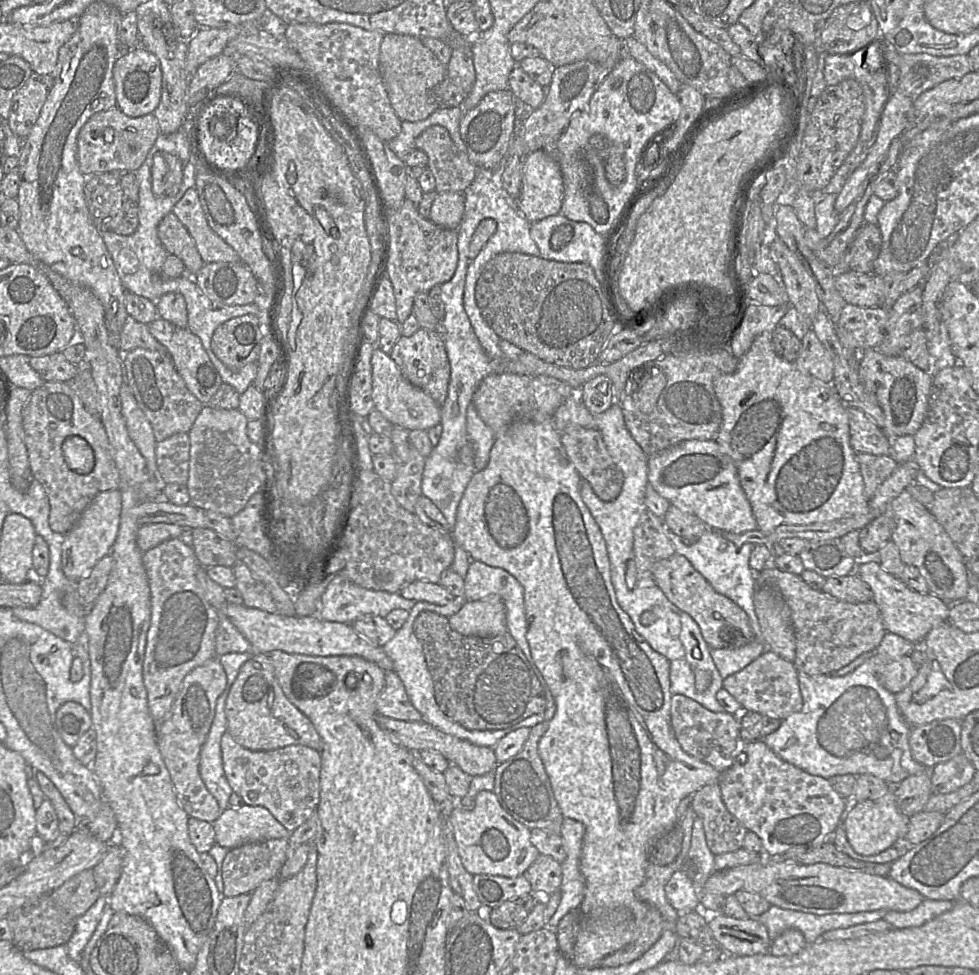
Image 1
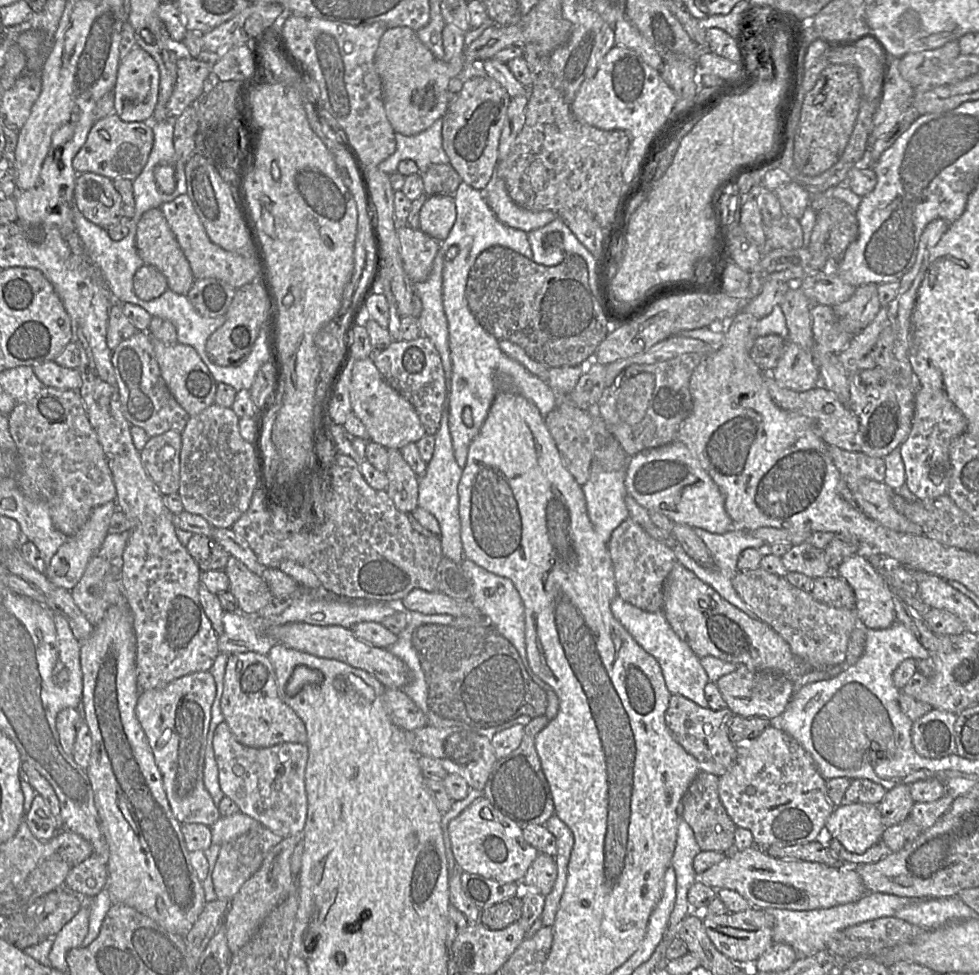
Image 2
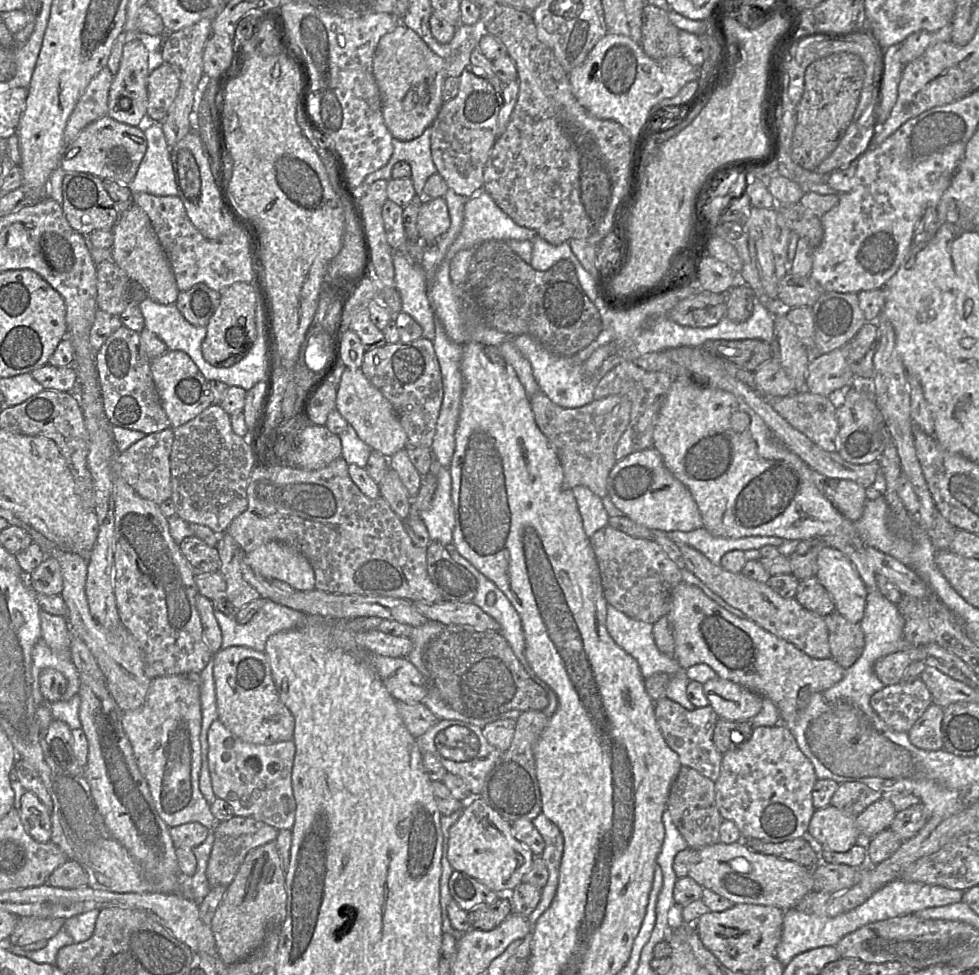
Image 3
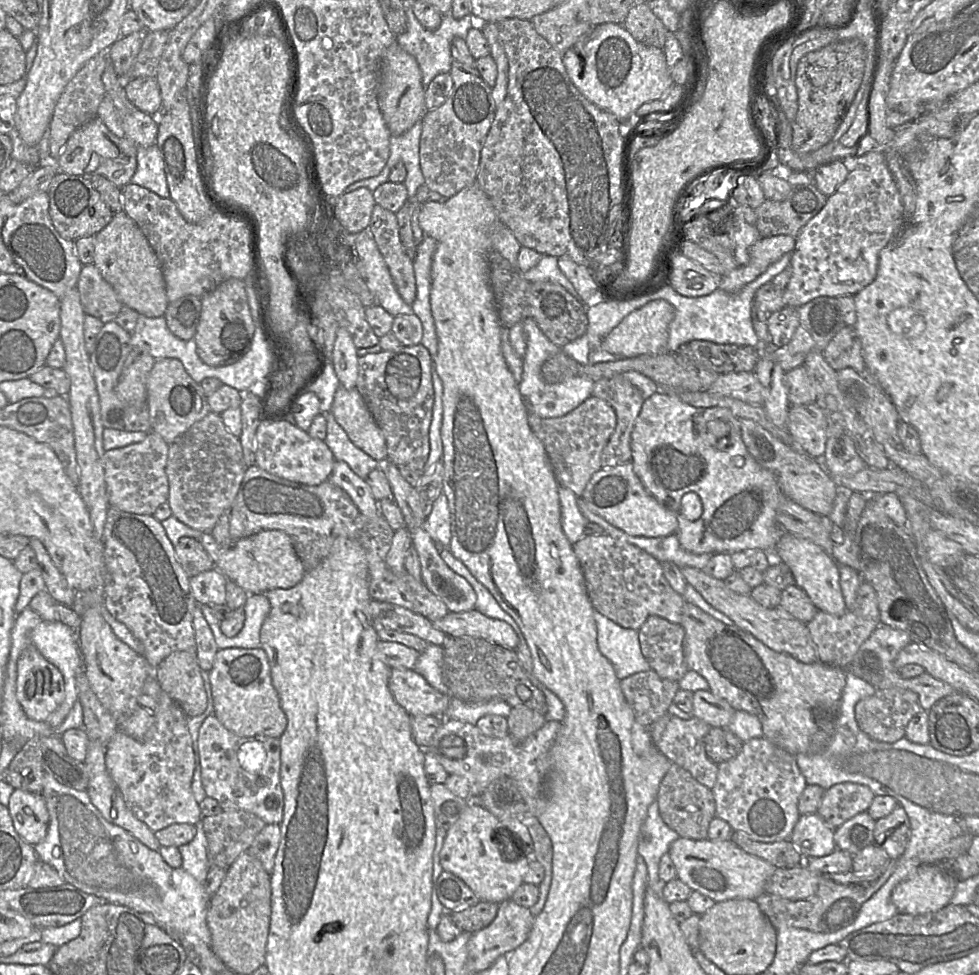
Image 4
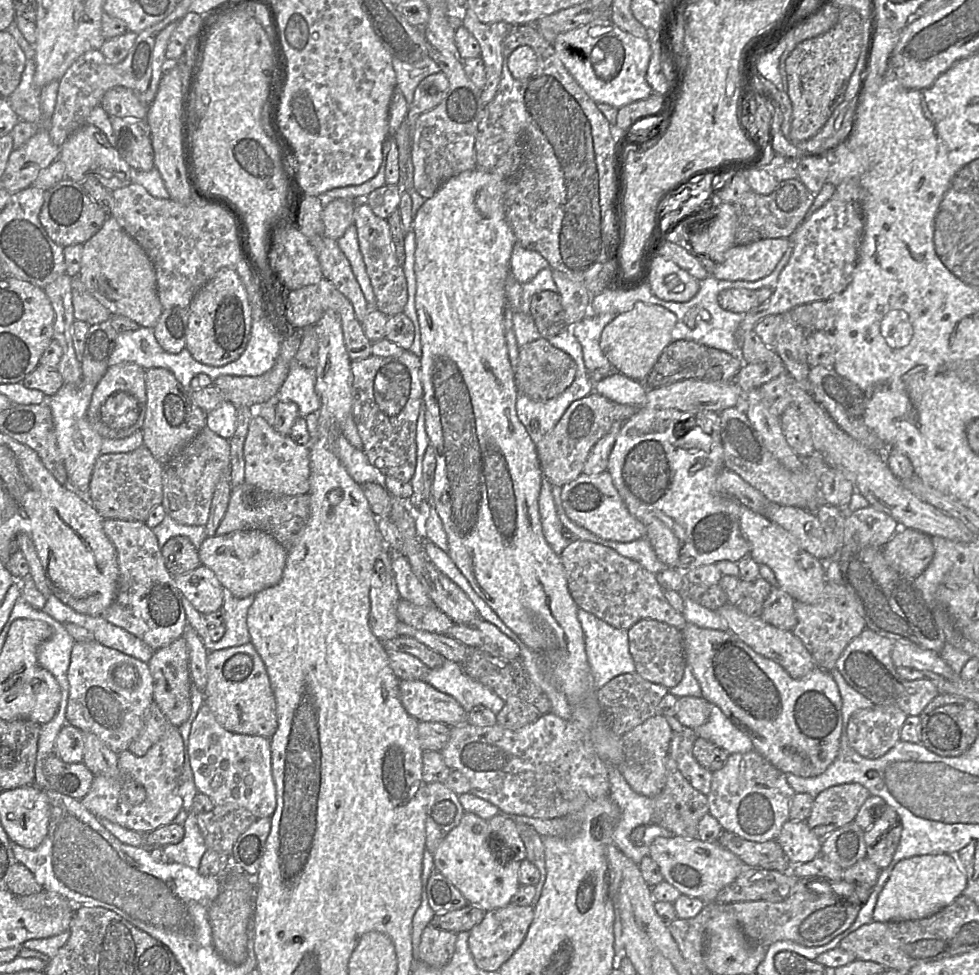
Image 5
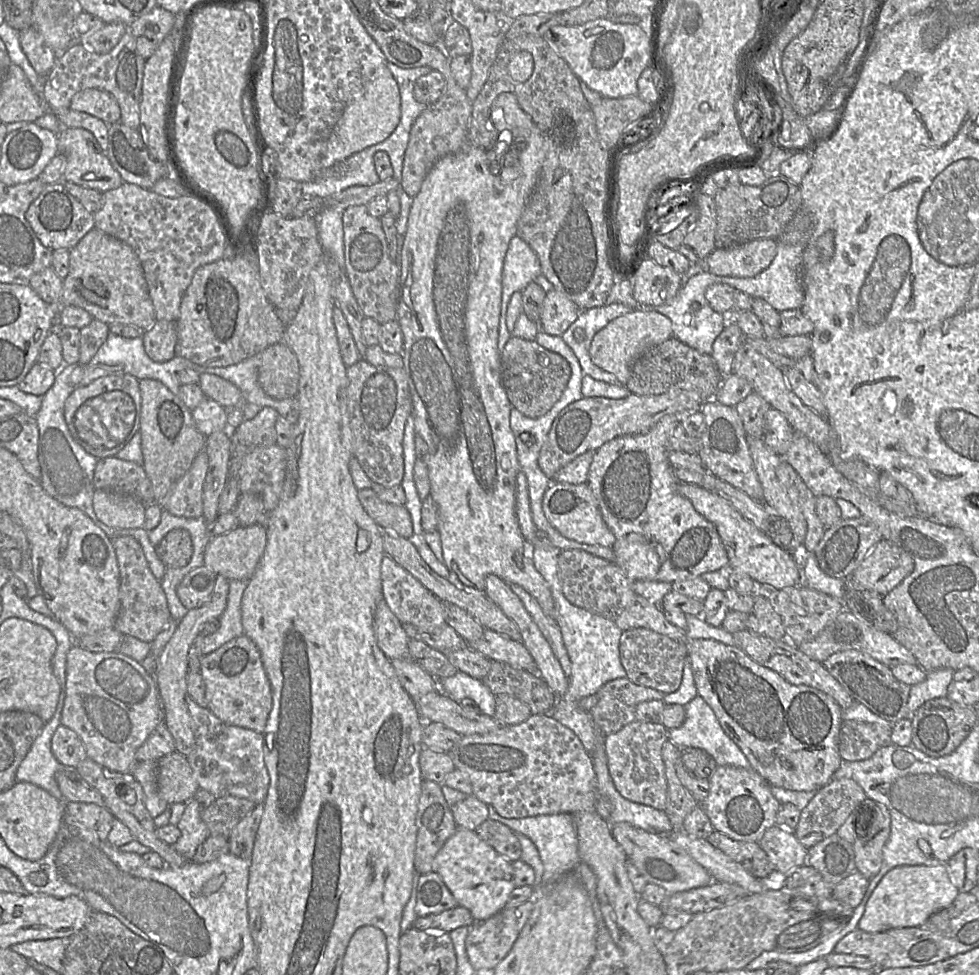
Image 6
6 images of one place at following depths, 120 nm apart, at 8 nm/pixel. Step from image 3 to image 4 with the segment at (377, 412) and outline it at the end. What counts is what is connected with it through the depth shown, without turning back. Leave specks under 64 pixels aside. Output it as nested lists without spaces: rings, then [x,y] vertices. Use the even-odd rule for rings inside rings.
[[[340,385],[334,396],[331,412],[356,447],[378,462],[389,462],[385,438],[356,388],[346,389]]]

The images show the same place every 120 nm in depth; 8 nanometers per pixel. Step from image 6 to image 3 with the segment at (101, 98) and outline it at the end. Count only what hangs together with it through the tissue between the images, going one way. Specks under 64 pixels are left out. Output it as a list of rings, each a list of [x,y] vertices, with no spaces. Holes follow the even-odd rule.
[[[168,63],[153,69],[148,77],[147,116],[154,122],[162,122],[175,100],[180,86],[179,76]]]

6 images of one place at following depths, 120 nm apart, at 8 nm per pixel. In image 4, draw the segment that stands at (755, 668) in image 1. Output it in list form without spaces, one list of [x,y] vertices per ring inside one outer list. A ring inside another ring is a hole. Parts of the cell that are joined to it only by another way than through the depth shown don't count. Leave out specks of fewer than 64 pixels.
[[[698,690],[693,692],[693,706],[691,714],[710,727],[727,727],[735,710],[729,703],[716,697],[709,690]]]

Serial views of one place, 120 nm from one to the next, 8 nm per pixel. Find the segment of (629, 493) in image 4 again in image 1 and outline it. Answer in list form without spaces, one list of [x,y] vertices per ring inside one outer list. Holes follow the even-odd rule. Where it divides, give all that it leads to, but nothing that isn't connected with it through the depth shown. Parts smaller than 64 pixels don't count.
[[[715,440],[683,441],[649,456],[648,483],[671,505],[701,519],[709,529],[743,533],[758,529],[751,505],[743,491],[733,459]]]

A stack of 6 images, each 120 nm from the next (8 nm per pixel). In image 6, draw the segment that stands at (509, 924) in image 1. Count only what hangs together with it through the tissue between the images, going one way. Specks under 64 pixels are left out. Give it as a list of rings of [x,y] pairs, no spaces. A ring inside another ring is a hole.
[[[460,905],[436,914],[417,917],[412,928],[419,930],[439,929],[447,933],[462,927],[471,927],[475,920],[471,912]]]

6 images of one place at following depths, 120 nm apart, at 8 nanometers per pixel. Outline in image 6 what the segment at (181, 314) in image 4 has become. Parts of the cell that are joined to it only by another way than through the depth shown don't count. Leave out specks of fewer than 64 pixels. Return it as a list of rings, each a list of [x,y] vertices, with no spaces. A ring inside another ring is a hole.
[[[156,320],[142,333],[146,354],[154,362],[166,362],[175,357],[178,342],[176,321]]]

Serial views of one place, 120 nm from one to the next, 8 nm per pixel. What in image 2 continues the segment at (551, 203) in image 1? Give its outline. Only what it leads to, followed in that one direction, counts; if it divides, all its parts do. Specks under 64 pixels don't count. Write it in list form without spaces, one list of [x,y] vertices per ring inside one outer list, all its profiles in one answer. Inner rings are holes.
[[[499,177],[493,189],[486,192],[485,199],[502,223],[526,233],[541,228],[558,217],[551,210],[531,211],[519,207],[509,196],[504,180]]]

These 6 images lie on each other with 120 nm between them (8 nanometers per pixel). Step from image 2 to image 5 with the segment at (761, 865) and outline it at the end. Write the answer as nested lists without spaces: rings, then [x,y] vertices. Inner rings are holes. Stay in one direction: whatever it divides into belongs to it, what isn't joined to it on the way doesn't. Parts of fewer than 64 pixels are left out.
[[[673,835],[657,837],[649,847],[649,855],[659,866],[665,881],[676,887],[682,895],[712,902],[718,893],[734,882],[747,866],[739,857],[723,848],[717,841]]]

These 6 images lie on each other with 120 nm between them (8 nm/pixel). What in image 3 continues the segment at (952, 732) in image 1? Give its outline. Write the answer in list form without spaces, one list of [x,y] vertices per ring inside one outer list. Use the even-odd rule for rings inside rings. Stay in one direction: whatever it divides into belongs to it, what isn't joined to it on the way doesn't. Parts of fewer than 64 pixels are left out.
[[[931,704],[908,732],[910,742],[925,751],[943,749],[941,732],[944,708]]]

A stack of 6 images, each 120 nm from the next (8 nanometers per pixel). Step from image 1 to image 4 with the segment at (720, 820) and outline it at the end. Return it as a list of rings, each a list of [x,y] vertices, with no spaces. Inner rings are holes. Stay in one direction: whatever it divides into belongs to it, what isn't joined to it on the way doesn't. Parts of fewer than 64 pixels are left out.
[[[672,763],[660,783],[656,801],[664,823],[681,838],[707,839],[709,824],[716,817],[713,792],[695,780],[683,767]]]

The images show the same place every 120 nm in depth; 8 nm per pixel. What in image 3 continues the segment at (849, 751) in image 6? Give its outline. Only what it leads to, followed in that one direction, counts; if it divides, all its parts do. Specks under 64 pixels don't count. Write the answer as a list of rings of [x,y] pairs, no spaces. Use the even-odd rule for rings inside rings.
[[[920,678],[911,683],[885,686],[870,699],[876,714],[900,733],[908,733],[931,704],[931,694]]]

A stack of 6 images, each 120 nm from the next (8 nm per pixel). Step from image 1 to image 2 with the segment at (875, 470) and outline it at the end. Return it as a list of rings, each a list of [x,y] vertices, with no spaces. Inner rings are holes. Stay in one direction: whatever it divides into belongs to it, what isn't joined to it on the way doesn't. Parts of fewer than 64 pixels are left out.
[[[828,446],[828,451],[851,491],[863,479],[883,482],[886,469],[884,458],[870,457],[859,451],[842,450],[835,446]]]

